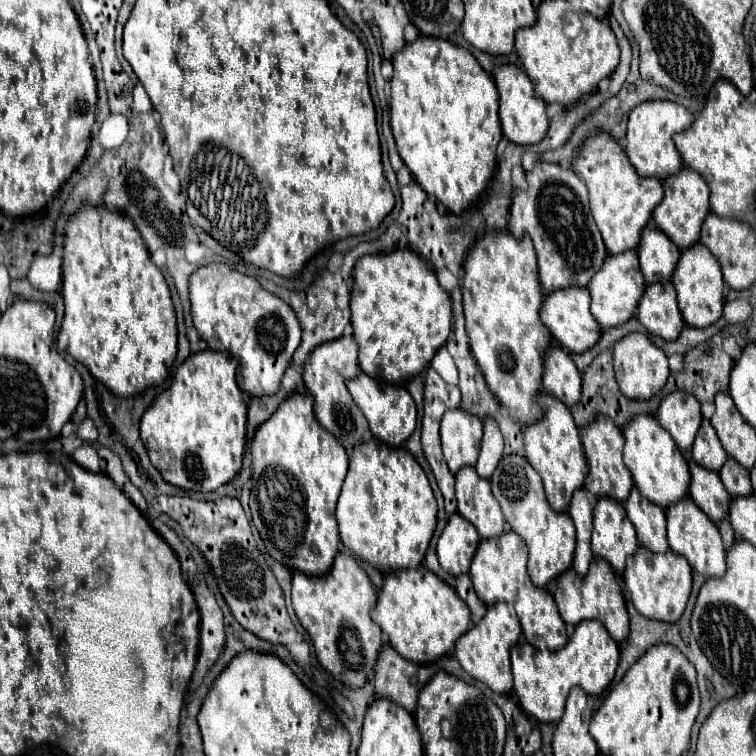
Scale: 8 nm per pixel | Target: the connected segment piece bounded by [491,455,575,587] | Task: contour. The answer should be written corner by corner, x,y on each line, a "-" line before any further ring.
505,455
491,477
493,495
499,501
511,529
519,533
529,547
529,577
535,587
545,587
571,569
575,555
575,525
567,513
557,513
549,507
543,483
537,471
523,455

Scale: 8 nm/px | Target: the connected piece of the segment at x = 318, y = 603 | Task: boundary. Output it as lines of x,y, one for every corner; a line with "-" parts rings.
339,553
331,571
323,577
293,573
293,609
297,619
309,633
321,667
351,689
359,689
367,683
367,673
373,671
383,645
383,633
371,619
375,603
377,591
351,555

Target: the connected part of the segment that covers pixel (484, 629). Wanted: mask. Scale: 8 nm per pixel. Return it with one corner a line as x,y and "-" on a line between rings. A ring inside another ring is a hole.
495,603
487,609
483,621
479,625
473,625
465,635
461,635
455,643
455,657
465,673
469,673
473,679
485,683
491,691
507,695
513,689
513,677
511,677
511,663
509,663
509,651
521,637
521,625
515,615
515,609
503,603

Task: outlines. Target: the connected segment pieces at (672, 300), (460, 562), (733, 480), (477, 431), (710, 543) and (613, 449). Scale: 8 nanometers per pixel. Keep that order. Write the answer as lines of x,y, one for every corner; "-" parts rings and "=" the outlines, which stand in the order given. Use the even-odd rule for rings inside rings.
673,283
649,285
637,307
639,323
651,333
665,341
675,341
685,327
677,305
677,293
=
457,513
451,515
437,543
437,557
441,567
455,577
469,573
469,565
479,543
481,537
477,529
=
729,459
723,469
719,471
719,477
725,485
725,489
729,491
731,497
739,497
739,495
751,495
751,479
749,479
749,471
739,465
737,461
=
451,409
441,419
441,445
445,461
455,475
461,467
475,467
479,443
483,437
483,421
463,409
=
685,497
667,509
667,539
671,551
685,557
695,573
705,577
723,577
725,549
723,549
721,533
717,525
701,509
697,509
697,505
693,505
691,497
=
597,417
589,427
581,429
581,439
585,447
585,455
589,461
589,473
585,479
585,489
593,493
595,497
615,497
615,501
625,501
627,493
633,487
633,477
629,469
625,469
623,463
623,443
625,437
619,427
615,427
613,421
607,421
607,417

